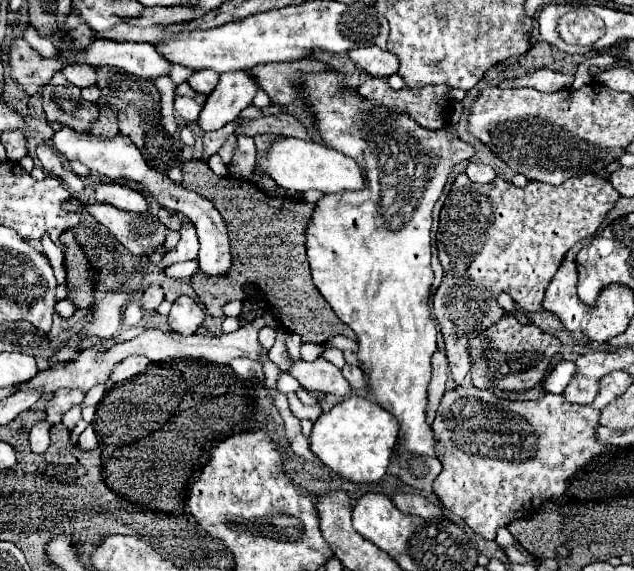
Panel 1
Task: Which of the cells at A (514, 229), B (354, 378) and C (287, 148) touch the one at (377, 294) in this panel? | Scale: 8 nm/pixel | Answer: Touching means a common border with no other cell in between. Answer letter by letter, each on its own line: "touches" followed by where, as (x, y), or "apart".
A: touches (436, 291)
B: touches (361, 370)
C: touches (356, 163)

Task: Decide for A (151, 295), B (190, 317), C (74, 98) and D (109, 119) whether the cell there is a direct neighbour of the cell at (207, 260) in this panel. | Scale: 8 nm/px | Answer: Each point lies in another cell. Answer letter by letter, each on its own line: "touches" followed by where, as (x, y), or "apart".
A: apart
B: apart
C: touches (76, 129)
D: touches (101, 137)

